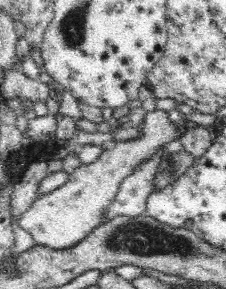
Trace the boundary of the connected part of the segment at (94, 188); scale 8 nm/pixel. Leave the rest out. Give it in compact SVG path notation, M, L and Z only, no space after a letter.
M157 109L147 111L137 129L139 136L126 141L114 141L111 148L103 147L97 160L82 163L69 175L65 185L49 195L36 197L30 209L17 219L19 228L31 235L34 244L49 249L68 249L85 239L103 224L103 213L111 205L125 177L129 177L139 165L147 163L159 149L180 140L184 132L182 125L169 118L169 112Z

